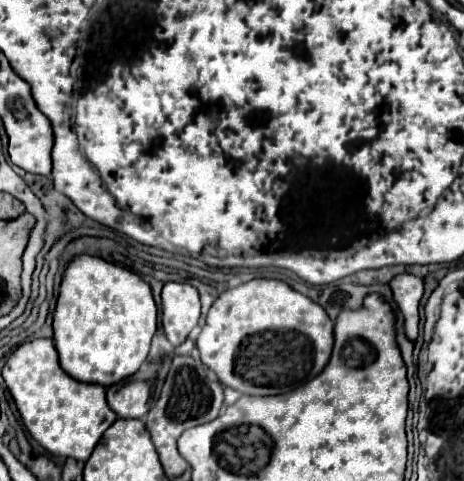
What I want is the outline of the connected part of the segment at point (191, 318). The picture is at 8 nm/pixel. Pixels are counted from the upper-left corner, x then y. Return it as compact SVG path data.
M167 282L161 292L163 330L173 346L179 346L197 326L201 316L199 292L191 284Z

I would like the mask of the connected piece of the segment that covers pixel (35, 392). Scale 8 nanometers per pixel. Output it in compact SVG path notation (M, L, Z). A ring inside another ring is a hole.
M35 338L19 344L3 366L3 378L21 412L23 426L53 456L85 462L103 432L117 420L105 400L105 386L71 378L61 366L51 338Z

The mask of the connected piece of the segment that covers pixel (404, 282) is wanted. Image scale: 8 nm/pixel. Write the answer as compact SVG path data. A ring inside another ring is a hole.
M405 272L395 276L389 284L395 302L405 316L405 332L411 340L415 340L419 332L419 302L423 296L423 280Z

